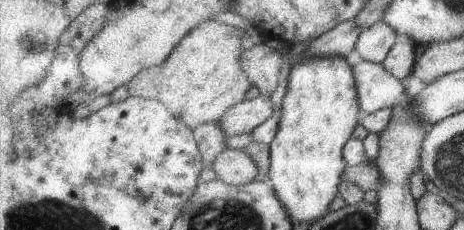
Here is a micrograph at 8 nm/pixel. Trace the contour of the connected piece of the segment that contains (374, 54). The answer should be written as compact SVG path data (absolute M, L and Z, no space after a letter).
M384 21L374 24L358 38L355 50L363 61L384 63L396 45L398 34Z

